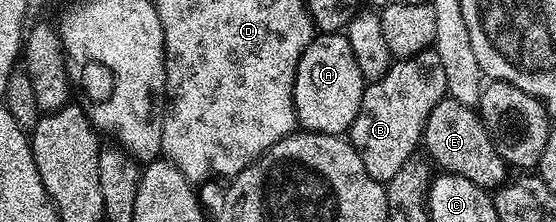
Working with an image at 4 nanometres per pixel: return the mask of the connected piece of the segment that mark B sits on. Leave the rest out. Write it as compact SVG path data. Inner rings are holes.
M435 48L418 52L414 58L393 61L384 78L365 85L358 116L354 116L350 141L358 156L362 156L366 172L370 172L374 180L388 183L402 169L402 164L414 157L424 136L426 120L430 112L434 112L434 104L447 94L446 68L442 60L438 60Z

